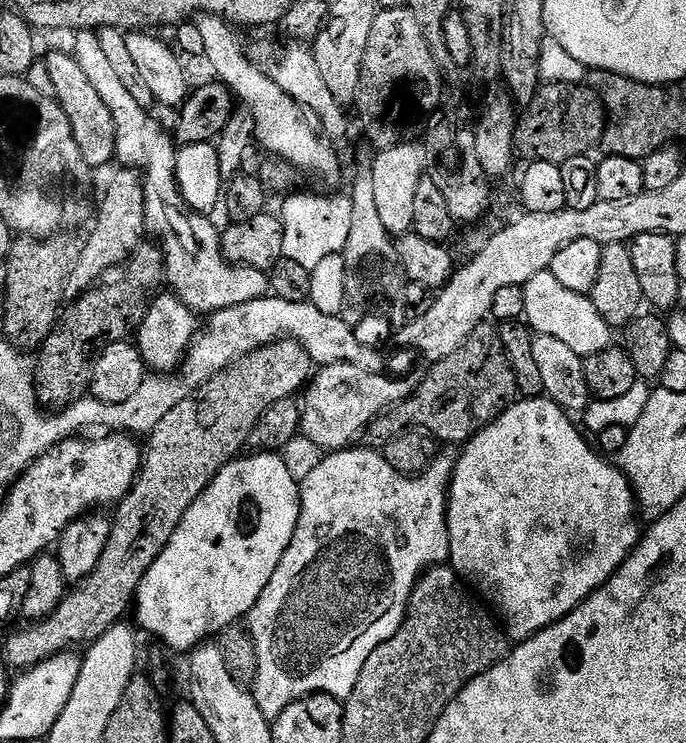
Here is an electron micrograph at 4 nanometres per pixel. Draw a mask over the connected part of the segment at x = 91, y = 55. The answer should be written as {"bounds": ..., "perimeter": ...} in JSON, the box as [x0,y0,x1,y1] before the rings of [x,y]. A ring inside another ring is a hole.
{"bounds":[74,30,269,314],"perimeter":[[[92,30],[75,33],[76,48],[74,55],[78,66],[86,73],[94,90],[110,110],[116,131],[115,159],[125,168],[142,170],[144,197],[146,198],[145,229],[152,232],[164,250],[164,271],[167,287],[197,314],[211,314],[226,310],[230,306],[242,306],[242,302],[254,302],[269,295],[267,283],[252,284],[252,269],[241,264],[232,264],[224,256],[220,245],[221,229],[211,224],[207,215],[189,210],[182,203],[176,183],[177,145],[173,137],[160,129],[160,124],[149,109],[138,106],[138,102],[126,90],[112,68],[106,54],[102,54],[99,35]],[[148,175],[148,176],[147,176]],[[204,312],[204,313],[203,313]]]}

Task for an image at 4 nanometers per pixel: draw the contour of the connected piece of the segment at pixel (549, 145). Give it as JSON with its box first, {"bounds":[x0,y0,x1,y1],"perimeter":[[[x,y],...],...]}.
{"bounds":[516,84,608,164],"perimeter":[[[544,84],[537,88],[536,96],[523,109],[522,115],[519,117],[516,126],[516,151],[521,157],[525,156],[525,161],[531,162],[541,160],[542,162],[550,162],[551,164],[565,164],[570,158],[578,158],[579,156],[589,155],[593,150],[592,147],[599,145],[604,138],[604,132],[608,129],[608,112],[604,109],[604,104],[600,101],[600,96],[592,88],[584,84]]]}

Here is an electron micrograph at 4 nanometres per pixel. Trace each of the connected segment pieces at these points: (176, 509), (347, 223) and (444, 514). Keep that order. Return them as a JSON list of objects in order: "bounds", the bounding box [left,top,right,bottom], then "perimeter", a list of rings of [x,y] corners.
[{"bounds":[3,340,313,670],"perimeter":[[[279,340],[236,360],[226,370],[210,378],[210,382],[206,382],[198,391],[191,392],[185,400],[178,402],[178,406],[174,406],[174,410],[170,410],[170,414],[166,414],[166,418],[162,418],[162,422],[158,422],[158,426],[154,426],[154,430],[146,437],[148,448],[146,444],[140,461],[140,472],[136,475],[132,489],[115,509],[110,542],[106,542],[106,550],[102,550],[102,558],[98,558],[94,572],[79,581],[73,587],[76,588],[73,592],[71,589],[65,595],[58,610],[54,610],[48,619],[29,623],[25,632],[14,633],[4,644],[3,663],[12,670],[29,670],[60,652],[79,649],[79,644],[91,645],[93,640],[106,634],[106,630],[121,623],[125,619],[124,614],[127,610],[129,613],[133,607],[136,591],[146,570],[154,566],[158,554],[162,554],[170,538],[174,538],[174,530],[178,530],[186,510],[194,506],[212,479],[245,451],[250,434],[266,410],[270,410],[274,402],[282,402],[282,398],[296,396],[309,383],[313,372],[310,354],[306,354],[297,340]]]},{"bounds":[278,193,352,271],"perimeter":[[[296,193],[287,195],[281,210],[278,210],[283,222],[283,254],[285,258],[312,271],[323,259],[343,253],[346,241],[350,238],[352,197],[348,194],[328,198]]]},{"bounds":[246,446,454,722],"perimeter":[[[353,446],[344,449],[343,452],[327,453],[308,472],[308,477],[300,484],[300,517],[298,526],[294,530],[294,538],[282,554],[282,562],[278,562],[278,570],[274,570],[274,578],[262,590],[258,602],[252,608],[247,617],[246,624],[250,629],[254,642],[256,643],[256,653],[258,654],[258,670],[256,671],[256,681],[250,685],[252,697],[258,702],[258,710],[268,721],[274,722],[296,700],[301,700],[307,696],[313,696],[316,692],[324,692],[341,702],[347,700],[349,694],[354,690],[358,682],[358,674],[362,674],[362,666],[366,666],[366,658],[382,646],[401,626],[404,625],[404,617],[408,615],[408,603],[412,597],[412,591],[416,581],[428,571],[443,565],[448,560],[450,542],[448,541],[448,488],[452,485],[452,470],[454,467],[453,457],[444,454],[437,455],[429,468],[421,472],[418,476],[404,476],[377,449],[371,446]]]}]

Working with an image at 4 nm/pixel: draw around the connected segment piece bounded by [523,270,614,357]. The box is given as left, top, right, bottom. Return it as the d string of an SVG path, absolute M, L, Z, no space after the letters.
M549 270L534 274L528 284L523 285L526 306L524 316L526 323L533 333L550 338L558 338L564 345L570 346L574 354L579 356L593 356L602 350L613 347L614 329L609 326L594 310L594 302L583 292L566 290L558 278Z

